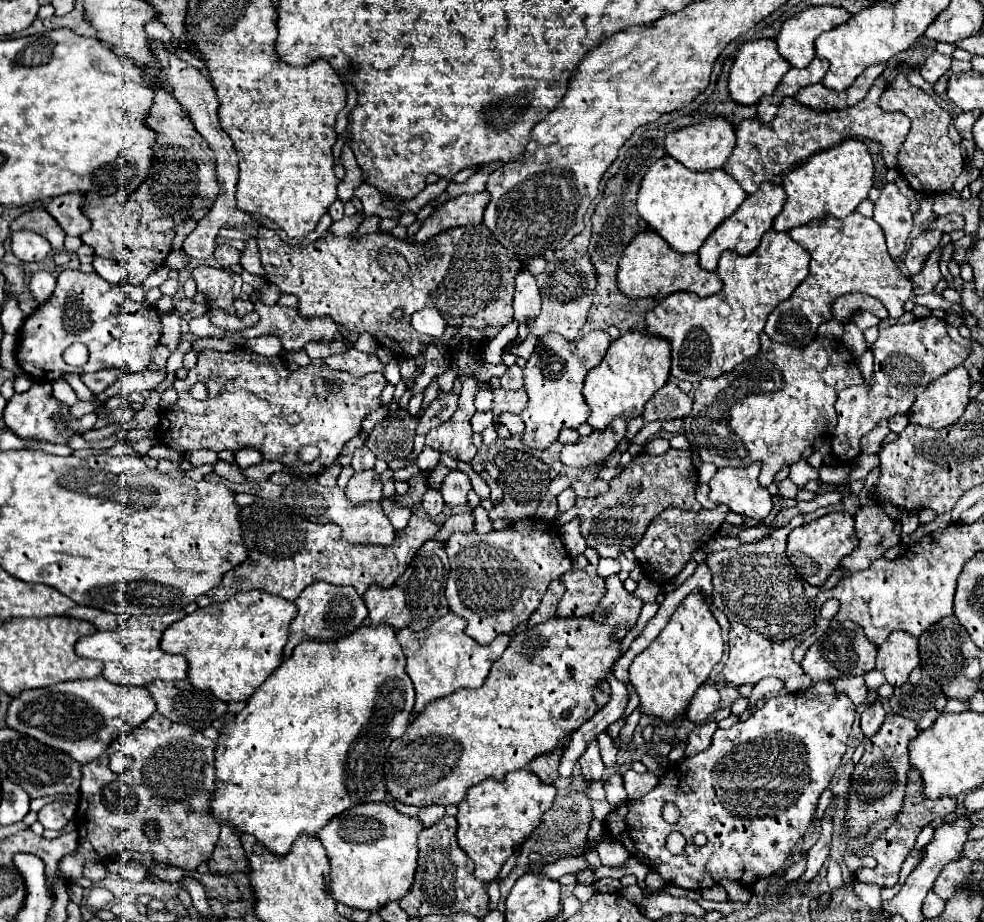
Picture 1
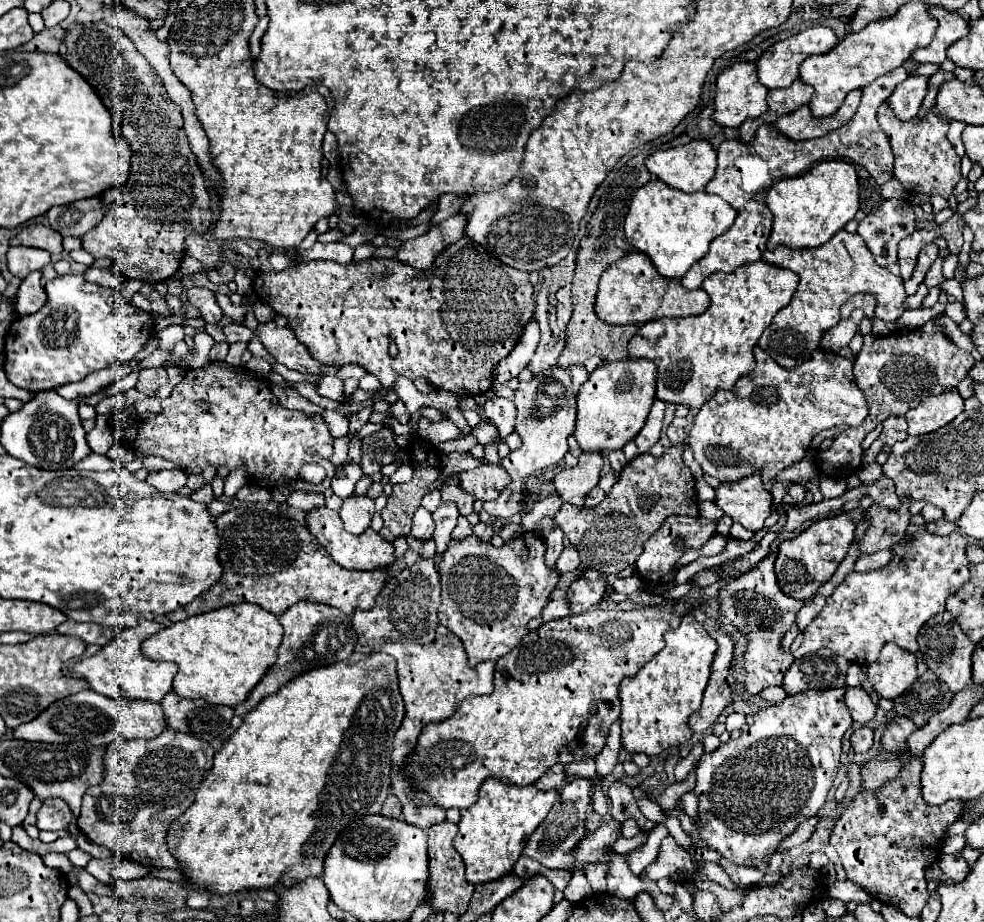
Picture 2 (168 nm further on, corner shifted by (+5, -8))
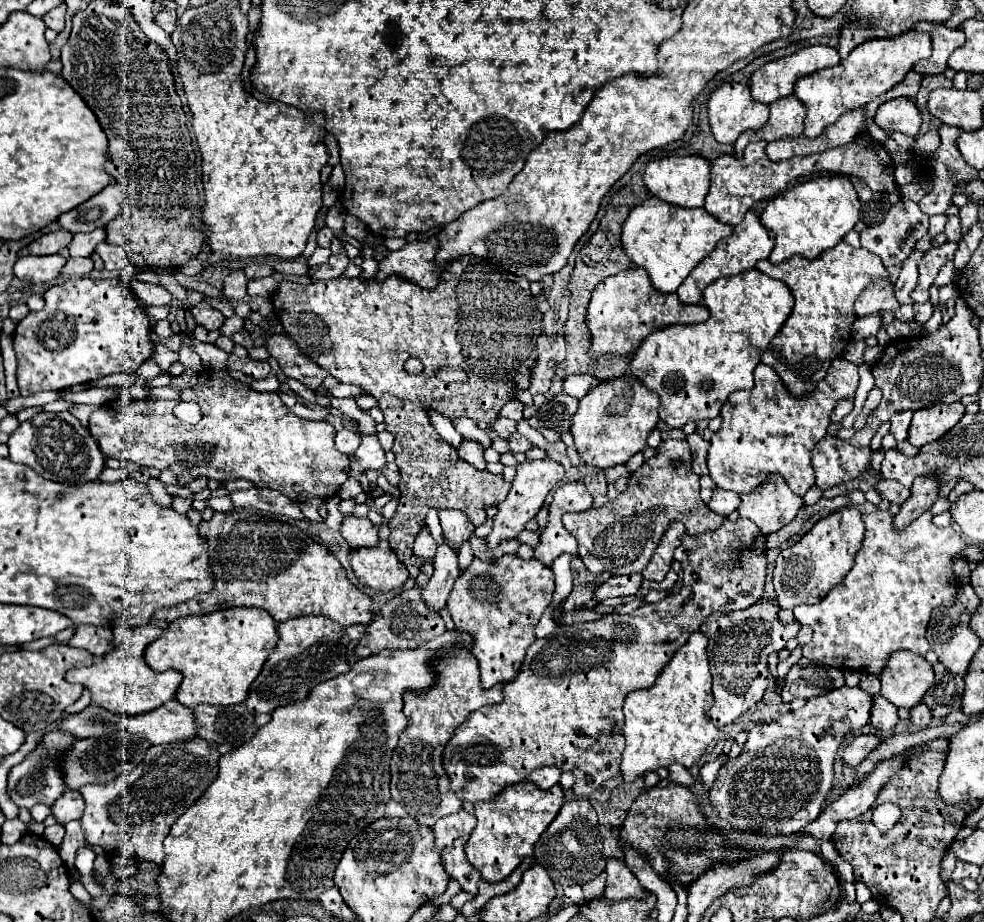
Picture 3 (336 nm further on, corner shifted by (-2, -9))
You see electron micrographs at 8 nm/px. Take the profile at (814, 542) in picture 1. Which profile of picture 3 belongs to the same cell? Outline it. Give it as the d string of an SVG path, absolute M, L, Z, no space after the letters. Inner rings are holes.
M846 506L818 520L800 542L782 550L774 566L774 590L778 594L780 608L792 610L800 604L818 604L834 584L844 580L850 564L854 564L854 556L862 544L862 538L862 514L856 506Z

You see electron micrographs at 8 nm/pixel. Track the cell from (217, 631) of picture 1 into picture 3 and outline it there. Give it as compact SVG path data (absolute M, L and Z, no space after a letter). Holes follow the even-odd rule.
M226 608L226 610L210 612L204 616L188 616L188 618L170 622L168 628L162 632L162 636L146 648L144 658L152 670L162 672L168 668L176 668L184 674L180 690L176 692L176 700L180 704L188 708L194 708L204 702L214 704L214 706L230 706L230 704L242 704L246 700L250 684L260 674L264 662L268 660L270 652L274 652L276 644L278 644L276 620L266 610Z

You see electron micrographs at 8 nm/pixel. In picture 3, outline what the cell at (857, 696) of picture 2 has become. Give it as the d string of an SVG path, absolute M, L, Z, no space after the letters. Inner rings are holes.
M876 694L872 696L872 710L870 710L870 724L876 730L882 732L890 732L896 724L900 722L898 714L896 714L896 706L890 704L884 696Z

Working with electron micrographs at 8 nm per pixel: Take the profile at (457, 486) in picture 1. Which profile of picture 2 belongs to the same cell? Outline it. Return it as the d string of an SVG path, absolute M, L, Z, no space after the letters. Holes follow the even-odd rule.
M441 503L439 509L433 513L433 521L435 521L435 533L433 533L433 541L437 545L437 553L435 553L435 567L439 565L441 553L447 551L447 543L451 541L451 531L457 525L457 507L455 503Z

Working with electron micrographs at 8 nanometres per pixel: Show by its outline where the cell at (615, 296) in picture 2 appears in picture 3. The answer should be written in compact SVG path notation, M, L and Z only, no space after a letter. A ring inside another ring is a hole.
M632 266L602 280L592 292L592 300L588 304L588 316L586 316L592 334L590 356L598 358L600 354L606 352L632 354L648 334L672 324L704 322L708 316L710 312L704 304L690 306L690 304L682 304L678 294L656 292L656 288L652 288L650 284L648 272L644 268Z

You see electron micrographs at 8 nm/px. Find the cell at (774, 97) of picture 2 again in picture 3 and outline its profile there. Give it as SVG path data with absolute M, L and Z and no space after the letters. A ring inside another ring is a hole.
M794 94L776 100L770 104L770 118L760 130L744 132L740 142L754 142L754 140L778 140L784 136L798 136L804 130L806 118L806 104Z

